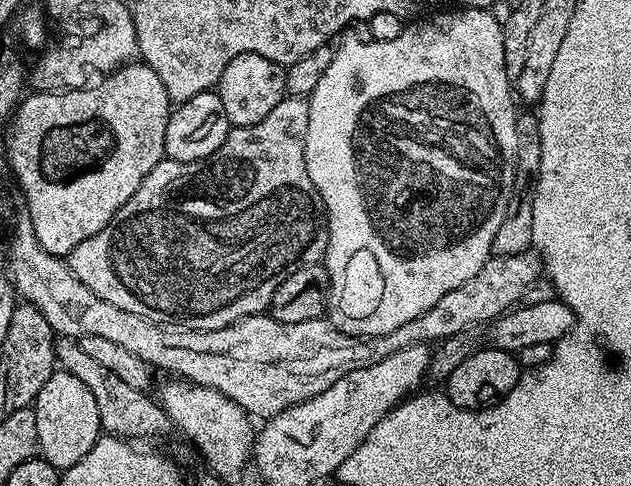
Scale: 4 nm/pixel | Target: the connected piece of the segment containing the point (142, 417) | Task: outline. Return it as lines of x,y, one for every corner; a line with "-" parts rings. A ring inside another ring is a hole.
60,337
55,343
55,357
58,369
76,376
77,380
81,380
89,388
96,401
99,425
108,435
136,440
135,438
159,438
162,434
172,433
171,419
163,411
162,405
150,398
152,395
148,391
125,384
125,380
120,380
109,368
97,364
76,339

